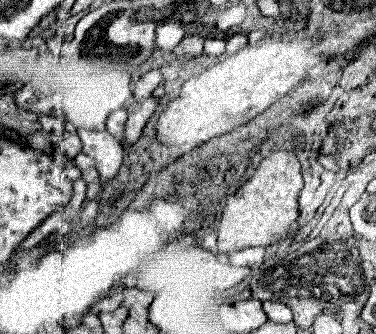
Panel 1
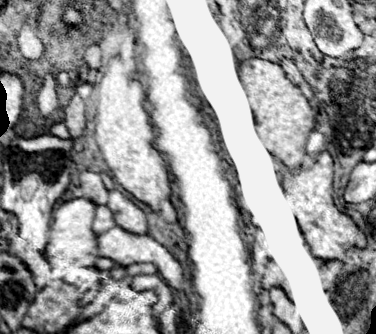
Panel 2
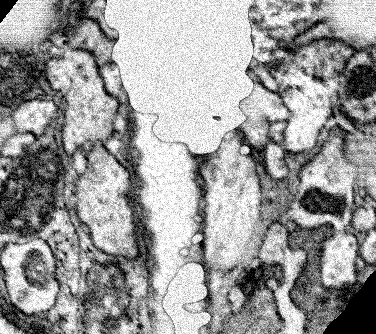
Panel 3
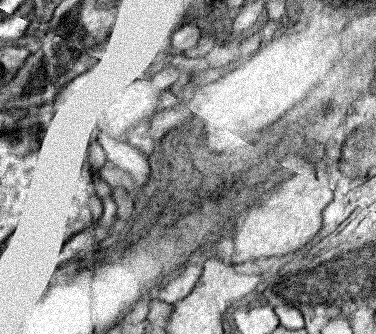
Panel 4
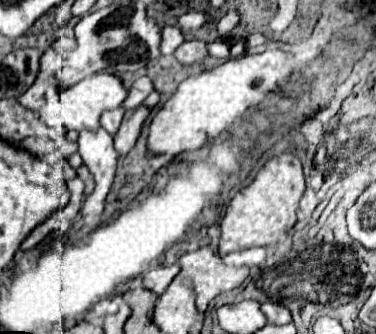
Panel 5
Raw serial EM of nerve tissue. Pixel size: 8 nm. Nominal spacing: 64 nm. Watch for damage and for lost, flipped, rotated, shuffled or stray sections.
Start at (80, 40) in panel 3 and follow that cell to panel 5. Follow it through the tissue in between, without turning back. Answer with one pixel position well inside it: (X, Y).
(140, 327)

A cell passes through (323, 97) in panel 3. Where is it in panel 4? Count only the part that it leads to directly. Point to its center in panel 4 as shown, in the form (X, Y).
(119, 110)

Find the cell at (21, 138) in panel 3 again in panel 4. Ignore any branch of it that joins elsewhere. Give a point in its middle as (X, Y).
(291, 317)

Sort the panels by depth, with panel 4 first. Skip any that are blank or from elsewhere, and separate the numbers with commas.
4, 1, 5, 2, 3

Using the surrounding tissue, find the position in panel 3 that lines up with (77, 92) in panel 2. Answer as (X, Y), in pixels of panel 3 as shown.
(266, 265)

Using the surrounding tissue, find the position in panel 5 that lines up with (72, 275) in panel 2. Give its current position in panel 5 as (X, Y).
(51, 123)

